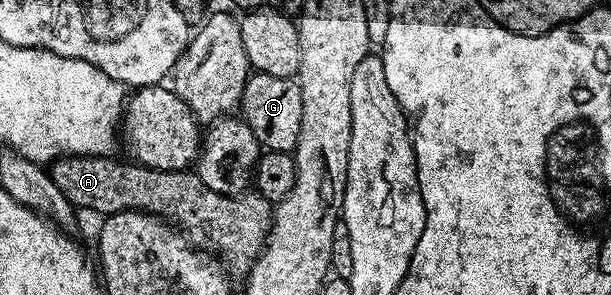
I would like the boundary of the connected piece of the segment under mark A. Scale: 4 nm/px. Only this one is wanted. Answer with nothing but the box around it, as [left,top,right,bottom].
[49,155,273,273]

